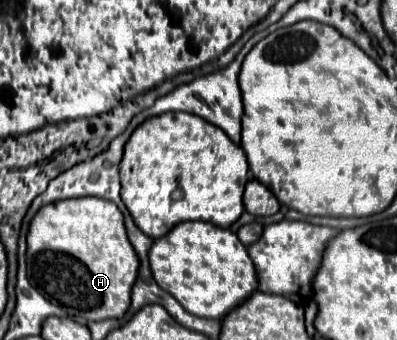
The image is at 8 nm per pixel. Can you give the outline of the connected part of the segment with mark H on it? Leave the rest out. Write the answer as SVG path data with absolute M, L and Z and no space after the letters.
M84 197L66 199L42 207L30 223L28 231L28 267L32 271L32 285L50 301L66 311L68 317L80 317L84 321L122 319L130 309L132 287L138 279L140 259L128 239L124 215L112 201Z

